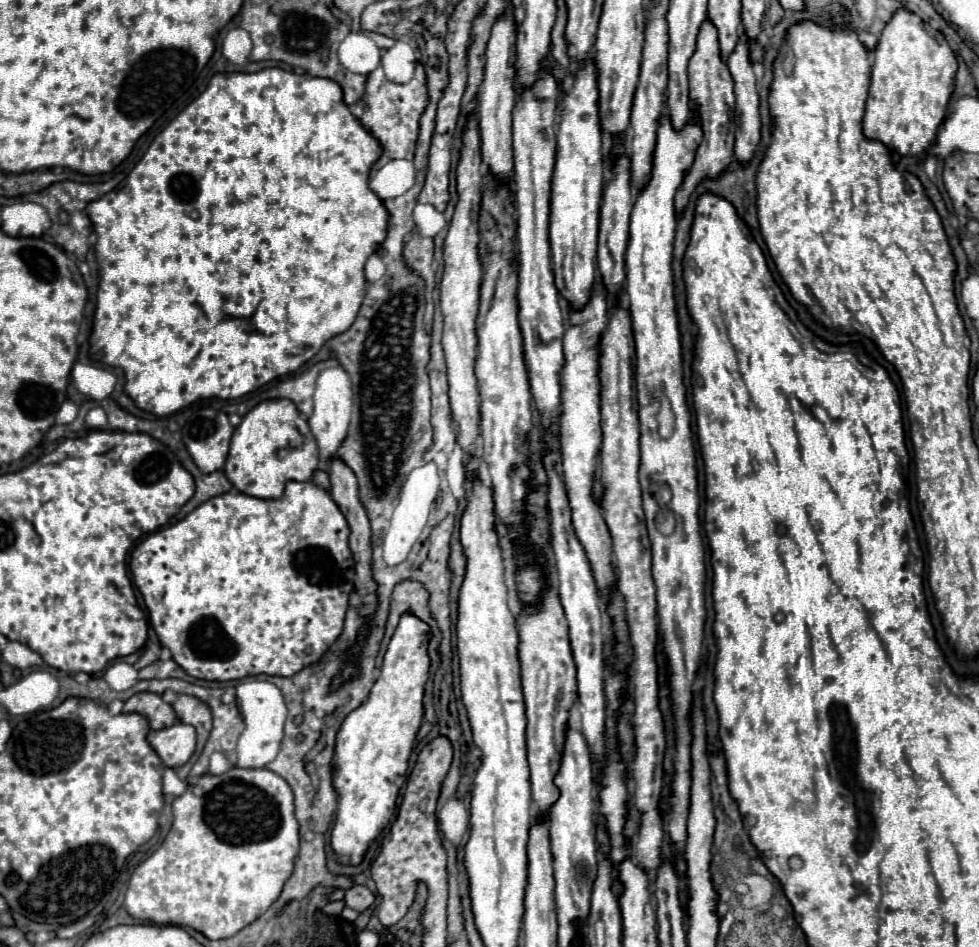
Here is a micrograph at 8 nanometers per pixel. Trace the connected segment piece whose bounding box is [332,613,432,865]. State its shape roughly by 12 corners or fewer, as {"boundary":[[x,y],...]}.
{"boundary":[[404,613],[332,759],[332,849],[358,865],[406,783],[430,627]]}

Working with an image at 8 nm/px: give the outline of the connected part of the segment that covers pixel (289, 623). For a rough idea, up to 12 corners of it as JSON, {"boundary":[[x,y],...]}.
{"boundary":[[328,491],[224,493],[130,571],[188,675],[292,677],[342,633]]}

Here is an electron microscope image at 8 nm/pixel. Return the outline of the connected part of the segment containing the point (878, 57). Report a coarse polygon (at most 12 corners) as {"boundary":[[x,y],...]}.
{"boundary":[[898,9],[874,49],[864,137],[926,157],[954,93],[944,35]]}

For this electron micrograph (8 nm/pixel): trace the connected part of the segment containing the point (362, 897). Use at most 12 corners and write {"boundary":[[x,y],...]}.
{"boundary":[[366,885],[346,891],[344,903],[356,911],[366,911],[376,895]]}

